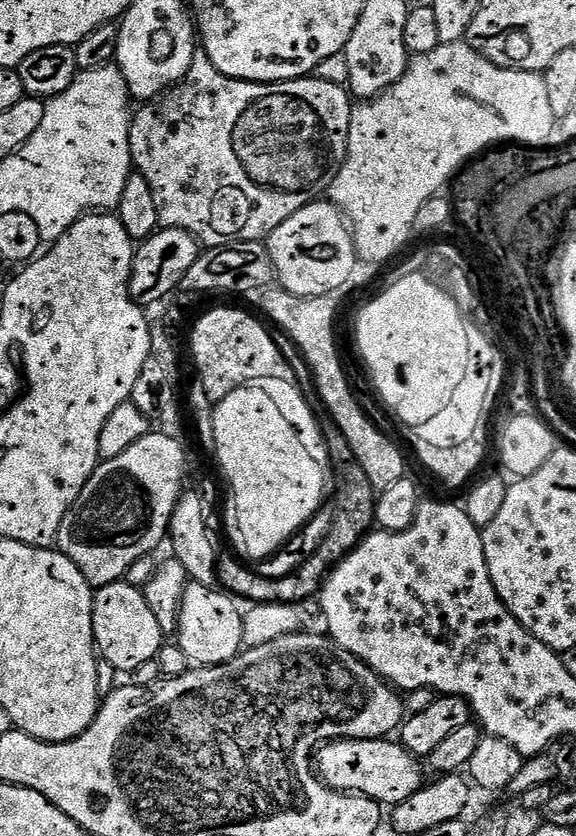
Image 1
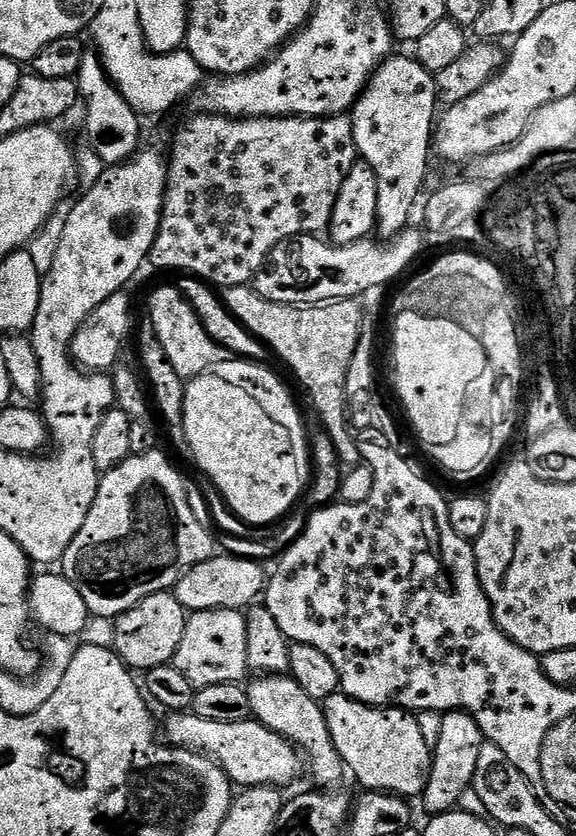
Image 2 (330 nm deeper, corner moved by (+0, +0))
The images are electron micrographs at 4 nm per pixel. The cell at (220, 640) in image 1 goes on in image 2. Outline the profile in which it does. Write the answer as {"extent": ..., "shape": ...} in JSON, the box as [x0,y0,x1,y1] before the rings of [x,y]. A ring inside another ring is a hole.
{"extent":[246,674,346,785],"shape":[[[288,674],[261,675],[252,685],[248,684],[246,689],[252,707],[251,715],[300,749],[310,761],[310,776],[312,772],[313,778],[320,783],[317,785],[339,785],[336,783],[346,776],[346,765],[326,726],[321,701],[310,698],[310,694],[306,694],[306,690],[302,690],[302,686],[298,686],[298,682]]]}

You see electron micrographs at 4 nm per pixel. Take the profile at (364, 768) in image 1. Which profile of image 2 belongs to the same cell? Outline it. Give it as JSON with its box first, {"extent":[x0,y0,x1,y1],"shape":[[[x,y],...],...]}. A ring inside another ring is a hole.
{"extent":[163,710,306,790],"shape":[[[192,710],[183,712],[172,712],[169,720],[164,724],[163,739],[171,747],[187,748],[199,752],[213,760],[224,769],[233,785],[241,789],[255,788],[257,786],[271,786],[281,790],[287,789],[287,784],[292,784],[300,775],[305,775],[306,760],[299,748],[292,744],[282,734],[270,730],[265,724],[261,724],[255,718],[242,721],[210,721],[209,718],[202,718],[195,715]]]}

